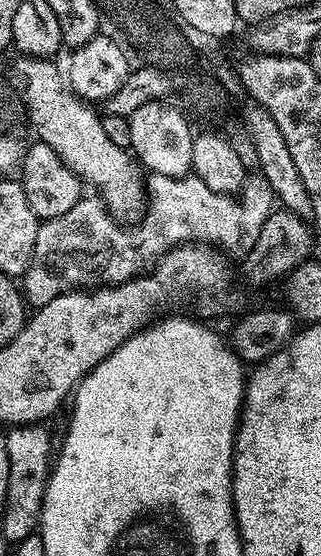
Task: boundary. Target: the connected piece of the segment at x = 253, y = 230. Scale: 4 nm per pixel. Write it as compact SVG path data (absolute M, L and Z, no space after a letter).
M152 173L146 178L146 183L147 212L138 226L140 229L139 234L135 237L135 245L130 245L131 233L127 230L130 228L124 227L116 221L108 213L106 205L95 195L84 196L73 207L69 207L69 211L65 211L65 215L54 217L40 224L37 231L37 241L31 256L31 266L27 268L27 272L21 278L21 292L28 306L48 305L65 291L75 291L86 286L83 284L93 280L98 273L107 280L104 281L107 283L129 281L132 277L140 276L152 262L177 245L202 243L216 246L228 254L237 252L239 248L246 251L253 247L257 235L261 235L261 227L265 223L265 219L269 219L269 215L273 212L273 190L261 175L255 175L248 179L243 184L237 199L226 193L213 191L194 175L170 177L169 175Z

